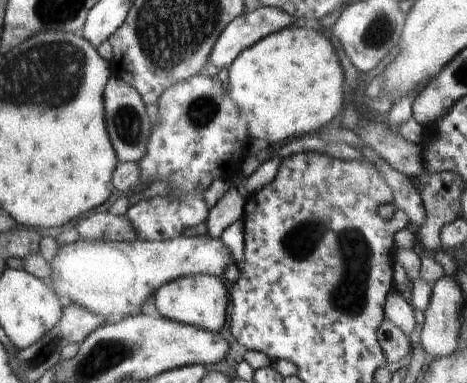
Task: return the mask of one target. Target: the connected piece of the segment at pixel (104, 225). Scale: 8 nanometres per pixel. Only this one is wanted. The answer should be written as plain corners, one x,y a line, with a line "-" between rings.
110,211
80,216
75,228
82,239
112,242
141,240
125,215
114,215

